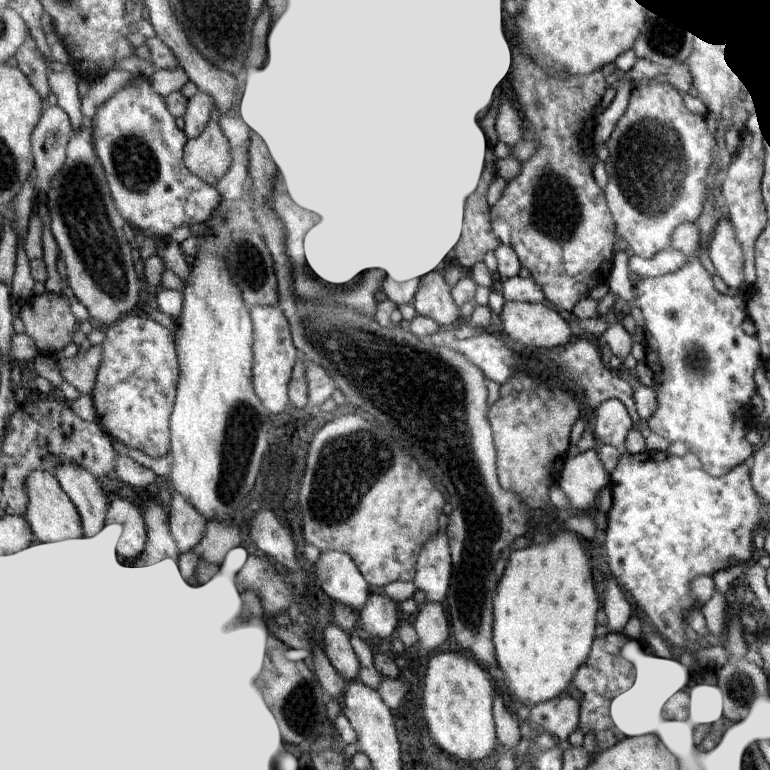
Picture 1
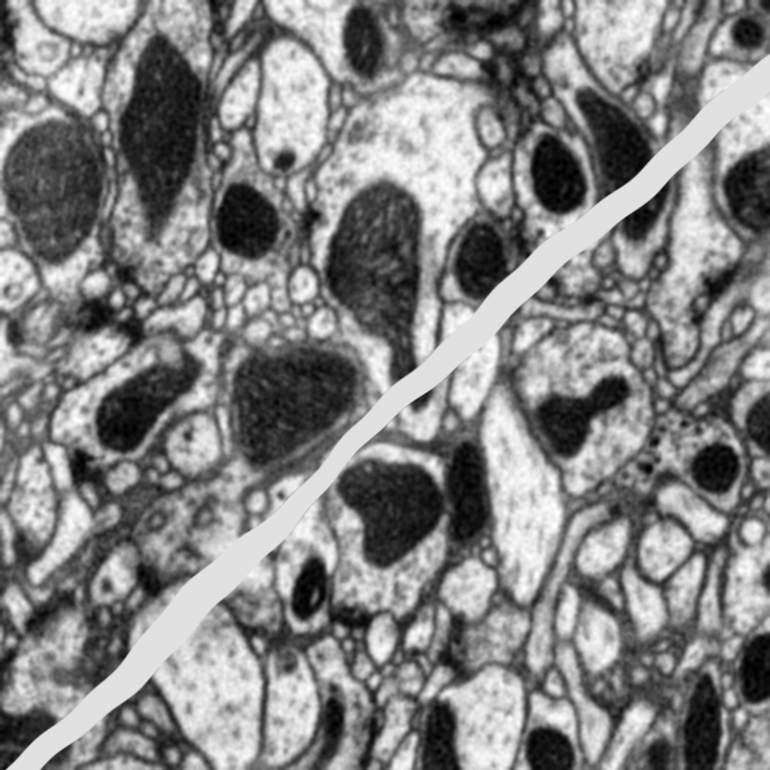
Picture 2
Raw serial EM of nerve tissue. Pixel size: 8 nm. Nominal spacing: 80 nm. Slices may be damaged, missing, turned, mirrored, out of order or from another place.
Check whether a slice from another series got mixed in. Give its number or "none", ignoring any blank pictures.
none

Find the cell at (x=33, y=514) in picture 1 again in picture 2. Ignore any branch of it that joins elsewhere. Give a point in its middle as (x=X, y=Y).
(x=661, y=549)

